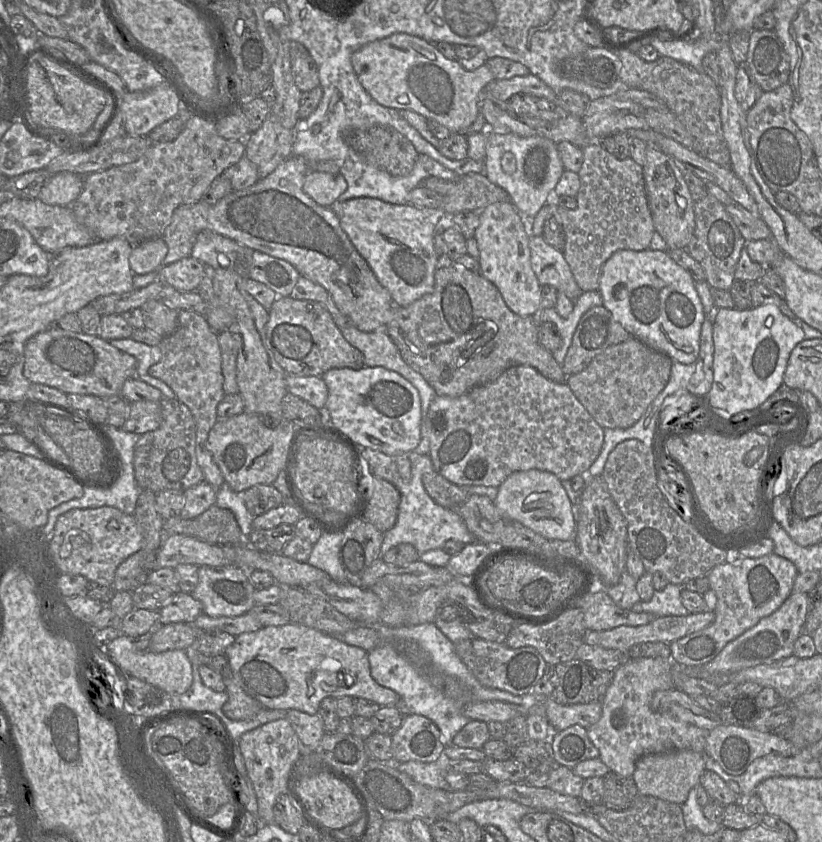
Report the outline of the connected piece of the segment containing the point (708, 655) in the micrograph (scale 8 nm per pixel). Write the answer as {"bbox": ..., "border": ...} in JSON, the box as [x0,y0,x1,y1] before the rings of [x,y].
{"bbox":[669,553,797,668],"border":[[[774,553],[759,558],[731,556],[729,561],[715,566],[707,574],[710,589],[715,592],[717,597],[717,605],[714,610],[715,619],[708,627],[669,644],[673,663],[682,668],[697,668],[711,661],[728,642],[756,625],[763,617],[772,614],[784,603],[792,592],[793,583],[797,574],[797,568],[790,560]]]}

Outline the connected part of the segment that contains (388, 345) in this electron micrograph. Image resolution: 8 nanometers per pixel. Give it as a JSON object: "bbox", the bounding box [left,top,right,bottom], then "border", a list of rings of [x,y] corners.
{"bbox":[341,324,437,455],"border":[[[348,324],[341,329],[344,338],[355,348],[357,348],[364,356],[365,367],[383,367],[388,370],[399,373],[405,379],[407,379],[419,392],[421,400],[421,411],[422,411],[422,438],[420,443],[415,448],[414,453],[419,455],[429,455],[430,441],[426,436],[426,429],[424,425],[424,419],[427,416],[430,404],[437,396],[436,391],[433,387],[425,380],[425,378],[417,371],[412,369],[402,358],[396,344],[390,338],[385,329],[379,329],[373,332],[365,332],[359,330],[352,324]]]}

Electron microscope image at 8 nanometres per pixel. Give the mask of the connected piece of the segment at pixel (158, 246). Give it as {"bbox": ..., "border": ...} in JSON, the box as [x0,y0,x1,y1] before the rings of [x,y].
{"bbox":[129,237,168,275],"border":[[[162,237],[149,239],[133,245],[129,257],[131,270],[135,275],[144,275],[159,270],[167,255],[168,247]]]}

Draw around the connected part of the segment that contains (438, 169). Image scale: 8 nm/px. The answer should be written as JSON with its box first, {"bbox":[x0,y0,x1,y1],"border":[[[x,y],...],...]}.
{"bbox":[338,143,459,205],"border":[[[346,143],[345,148],[347,157],[351,160],[352,164],[356,166],[355,169],[349,169],[344,163],[338,165],[339,173],[343,175],[347,182],[347,189],[340,195],[338,202],[344,202],[353,198],[369,197],[377,198],[392,204],[404,205],[410,202],[410,192],[420,186],[428,177],[438,177],[450,181],[455,181],[459,177],[455,172],[445,168],[439,162],[427,155],[418,156],[415,165],[409,174],[401,177],[392,176],[365,161]]]}

